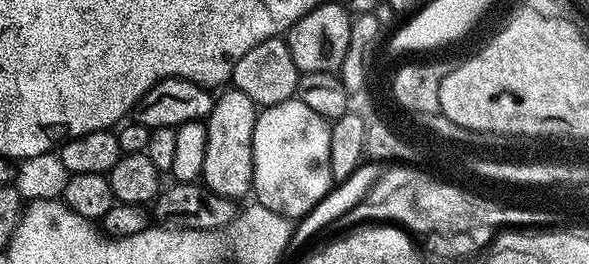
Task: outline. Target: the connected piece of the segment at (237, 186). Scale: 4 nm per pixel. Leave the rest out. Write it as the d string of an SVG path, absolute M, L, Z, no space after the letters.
M229 90L214 101L214 108L204 123L208 130L208 151L204 153L204 170L200 180L211 192L227 196L229 200L241 201L241 196L250 196L254 187L254 131L258 121L259 109L248 98L248 94L237 90Z

